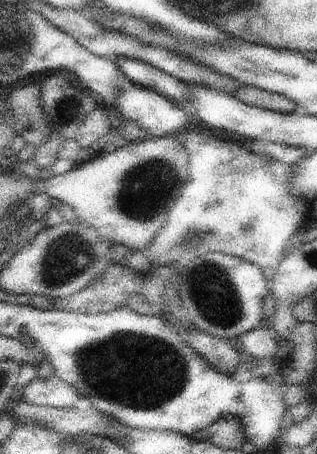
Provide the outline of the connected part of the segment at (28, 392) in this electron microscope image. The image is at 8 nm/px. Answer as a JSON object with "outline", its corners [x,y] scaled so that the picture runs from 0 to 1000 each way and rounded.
{"outline":[[[183,828],[114,833],[69,857],[69,879],[88,888],[221,901],[256,879],[252,866]]]}

